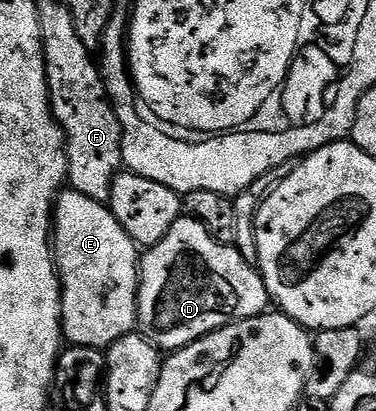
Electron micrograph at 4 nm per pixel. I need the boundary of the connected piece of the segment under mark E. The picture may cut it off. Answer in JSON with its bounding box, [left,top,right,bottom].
[52,188,140,348]

